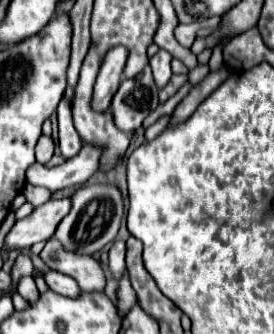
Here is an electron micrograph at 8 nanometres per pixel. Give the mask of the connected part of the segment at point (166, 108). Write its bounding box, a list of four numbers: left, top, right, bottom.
[142,82,192,129]

